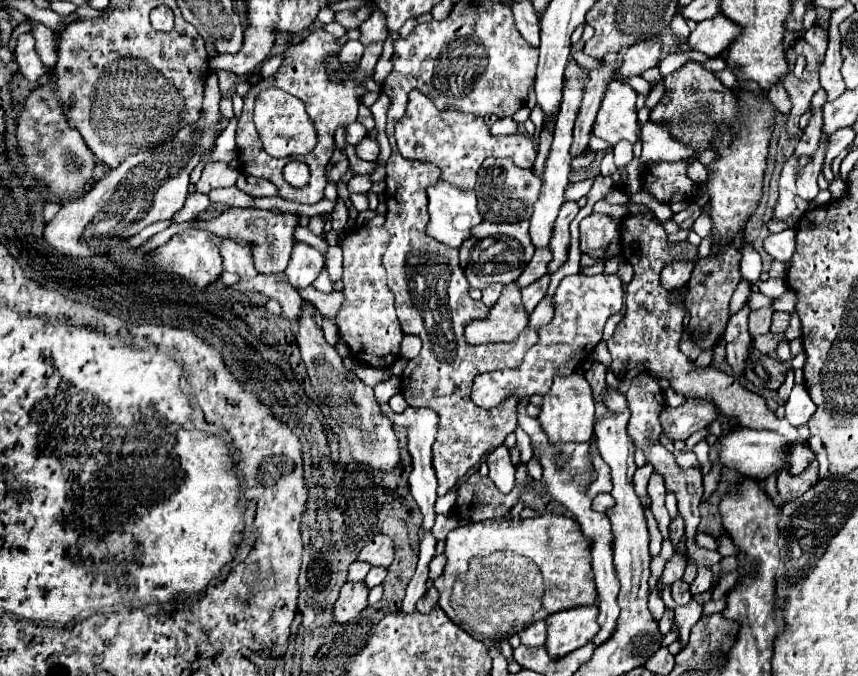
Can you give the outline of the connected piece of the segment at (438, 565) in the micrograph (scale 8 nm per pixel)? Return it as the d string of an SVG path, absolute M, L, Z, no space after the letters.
M444 554L436 555L434 559L429 564L429 579L426 584L427 589L430 589L433 586L433 581L439 577L446 564L446 556Z

